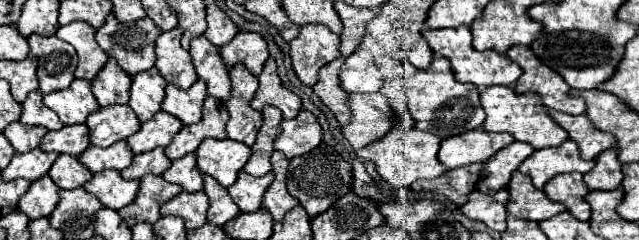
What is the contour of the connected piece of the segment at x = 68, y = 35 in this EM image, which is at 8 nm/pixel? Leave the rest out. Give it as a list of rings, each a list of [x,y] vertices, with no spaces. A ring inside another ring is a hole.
[[[73,21],[57,29],[57,37],[75,47],[79,55],[79,65],[75,69],[75,79],[91,81],[107,63],[107,53],[95,41],[95,29],[89,23]]]

